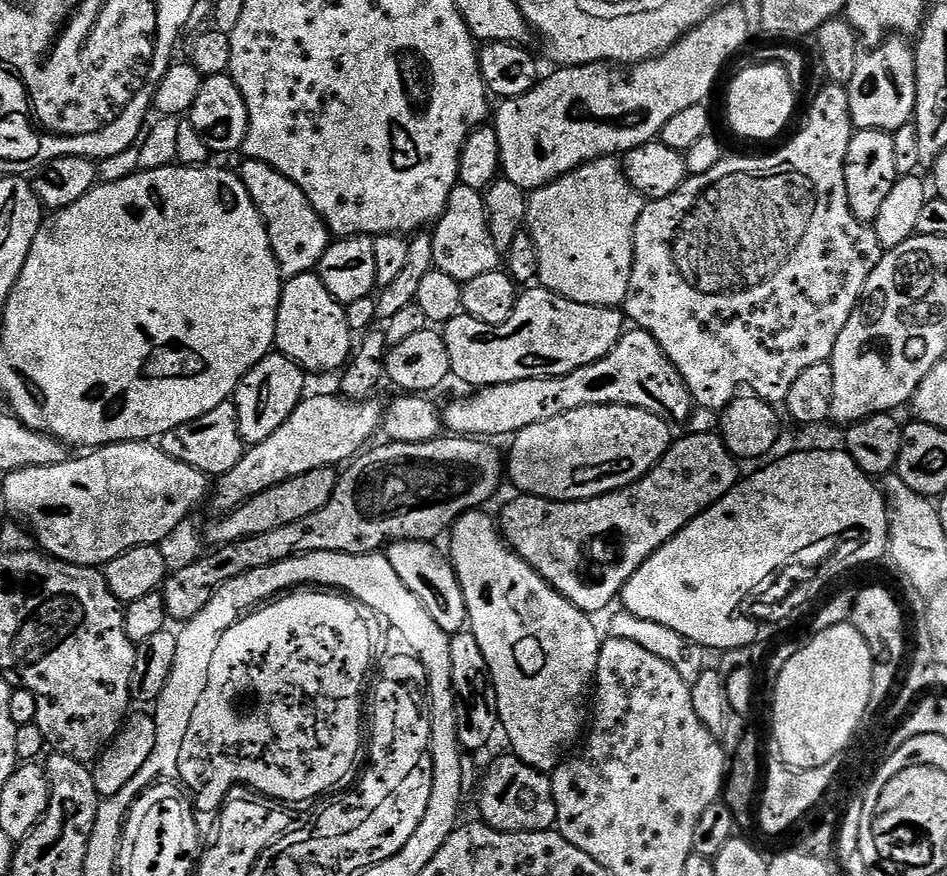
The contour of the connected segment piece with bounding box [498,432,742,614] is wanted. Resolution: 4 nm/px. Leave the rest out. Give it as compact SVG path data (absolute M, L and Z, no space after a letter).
M696 432L681 440L680 437L673 439L660 463L638 482L589 500L547 500L541 496L517 495L517 500L510 501L504 513L498 516L503 538L508 547L520 555L551 588L562 594L562 598L574 602L578 610L597 614L615 600L617 603L626 582L630 582L642 562L670 542L670 538L681 532L694 517L717 504L736 487L742 476L736 469L737 457L725 446L723 435L715 435Z

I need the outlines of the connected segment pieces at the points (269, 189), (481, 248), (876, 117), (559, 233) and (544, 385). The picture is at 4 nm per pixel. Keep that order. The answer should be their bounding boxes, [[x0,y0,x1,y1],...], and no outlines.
[[238,158,330,280],[432,183,502,281],[846,34,916,133],[526,158,645,308],[442,327,694,438]]

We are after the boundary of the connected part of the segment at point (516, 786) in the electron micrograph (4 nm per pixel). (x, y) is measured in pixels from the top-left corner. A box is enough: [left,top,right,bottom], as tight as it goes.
[479,756,556,832]

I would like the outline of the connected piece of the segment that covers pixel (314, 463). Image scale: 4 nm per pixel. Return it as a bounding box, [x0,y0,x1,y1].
[210,394,384,513]

